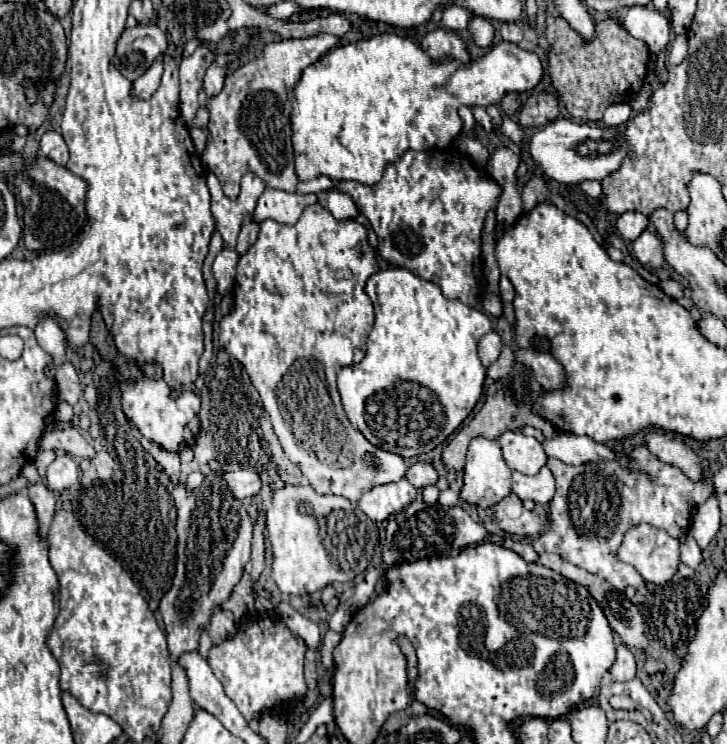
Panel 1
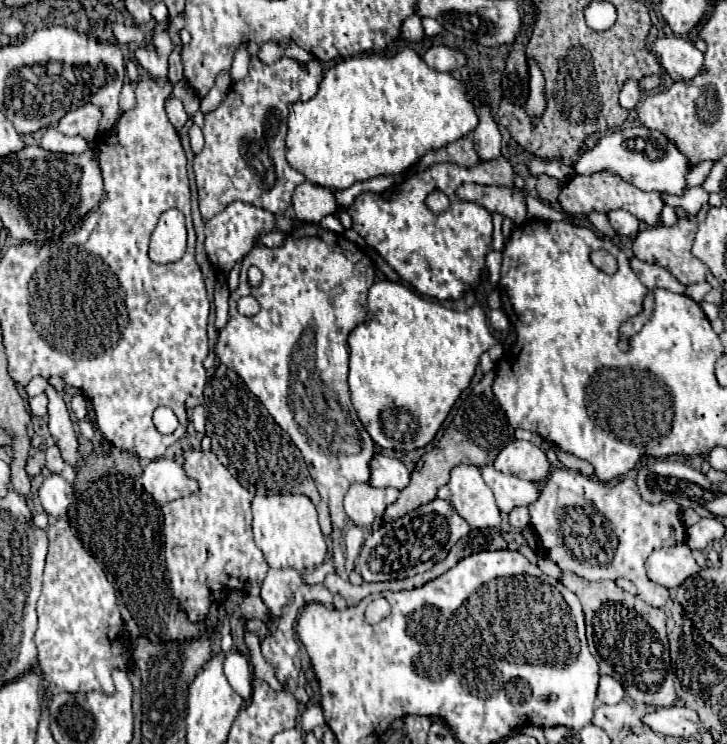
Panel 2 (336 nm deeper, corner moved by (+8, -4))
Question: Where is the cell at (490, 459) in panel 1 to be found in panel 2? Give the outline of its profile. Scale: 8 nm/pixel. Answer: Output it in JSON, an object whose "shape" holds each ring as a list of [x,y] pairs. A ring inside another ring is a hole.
{"shape":[[[458,465],[452,471],[450,483],[452,507],[472,529],[486,529],[500,525],[500,511],[494,503],[490,487],[474,465]]]}

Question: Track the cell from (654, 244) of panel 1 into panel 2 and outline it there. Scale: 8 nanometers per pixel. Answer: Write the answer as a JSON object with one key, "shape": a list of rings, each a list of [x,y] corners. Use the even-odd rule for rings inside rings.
{"shape":[[[686,213],[682,215],[672,227],[664,227],[664,225],[654,225],[654,227],[646,227],[638,233],[634,245],[632,245],[632,251],[634,251],[634,257],[638,257],[640,261],[646,261],[646,263],[654,263],[654,265],[662,265],[670,271],[674,271],[674,275],[678,275],[678,279],[682,279],[684,285],[694,285],[694,283],[702,283],[706,281],[706,275],[708,275],[708,267],[696,259],[692,255],[692,241],[696,237],[696,231],[698,231],[698,223],[694,219],[694,215]]]}

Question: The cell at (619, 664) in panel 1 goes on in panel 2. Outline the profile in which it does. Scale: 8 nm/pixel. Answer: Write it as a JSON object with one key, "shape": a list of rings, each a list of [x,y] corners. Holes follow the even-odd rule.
{"shape":[[[602,675],[600,685],[598,685],[598,699],[606,705],[616,705],[618,701],[624,699],[624,689],[614,677]]]}

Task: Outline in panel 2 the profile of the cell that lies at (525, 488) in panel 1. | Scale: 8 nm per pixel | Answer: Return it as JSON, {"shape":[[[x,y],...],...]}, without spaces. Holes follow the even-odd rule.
{"shape":[[[484,467],[482,477],[488,483],[488,487],[494,491],[498,509],[502,513],[510,513],[514,507],[530,505],[540,495],[540,491],[536,489],[534,483],[514,477],[514,475],[500,473],[494,467]]]}

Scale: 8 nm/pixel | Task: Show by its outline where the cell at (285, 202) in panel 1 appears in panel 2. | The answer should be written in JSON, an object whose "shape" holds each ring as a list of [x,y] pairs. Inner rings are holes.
{"shape":[[[302,183],[294,191],[292,207],[296,213],[296,219],[302,223],[318,223],[322,217],[336,213],[336,199],[334,193],[326,187],[320,187],[314,183]]]}

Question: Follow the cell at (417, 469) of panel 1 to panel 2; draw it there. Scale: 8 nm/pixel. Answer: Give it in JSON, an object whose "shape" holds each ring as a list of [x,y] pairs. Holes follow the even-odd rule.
{"shape":[[[376,453],[370,461],[370,479],[368,485],[372,487],[394,487],[394,489],[404,489],[410,483],[410,471],[406,469],[406,465],[396,459],[396,457],[388,457],[382,453]]]}

